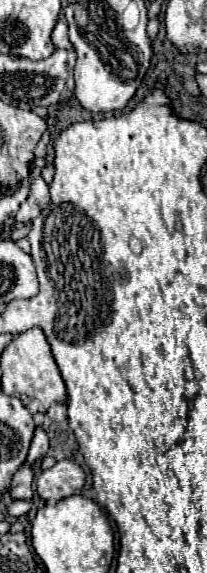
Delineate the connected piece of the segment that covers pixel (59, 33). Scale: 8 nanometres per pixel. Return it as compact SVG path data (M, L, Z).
M61 18L53 29L53 44L56 49L72 50L73 46L69 41L67 22Z

